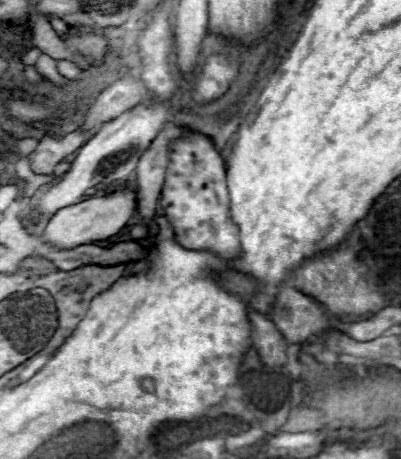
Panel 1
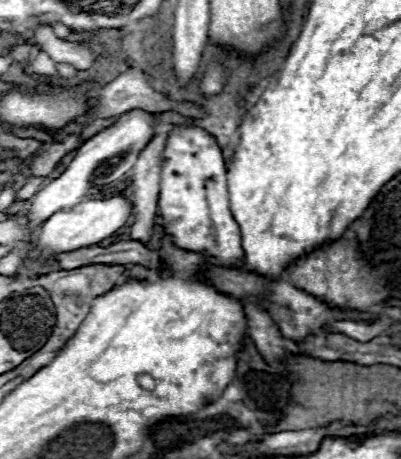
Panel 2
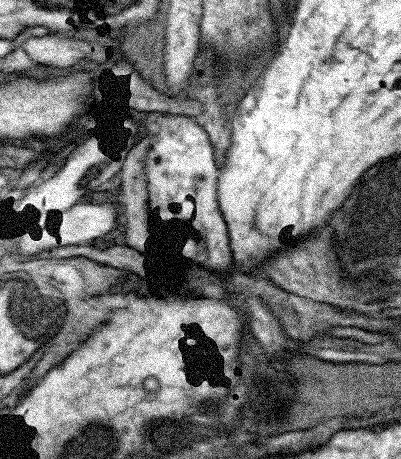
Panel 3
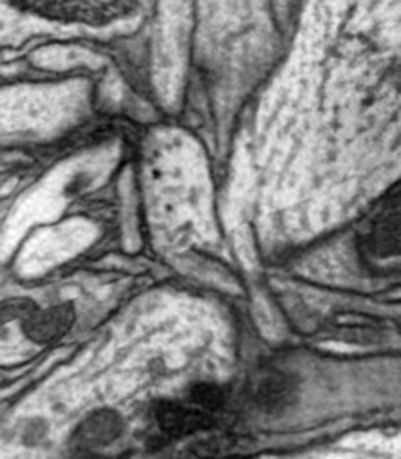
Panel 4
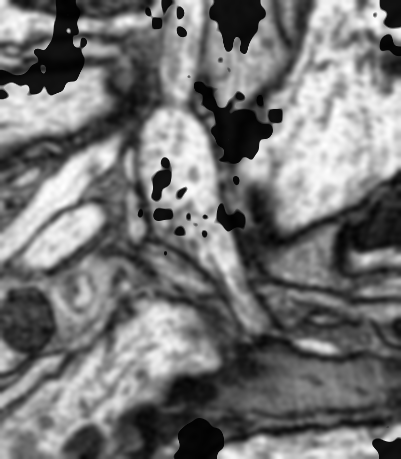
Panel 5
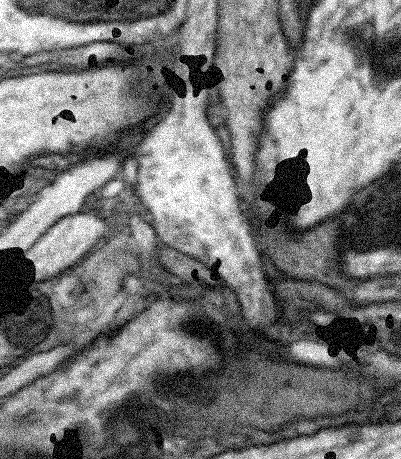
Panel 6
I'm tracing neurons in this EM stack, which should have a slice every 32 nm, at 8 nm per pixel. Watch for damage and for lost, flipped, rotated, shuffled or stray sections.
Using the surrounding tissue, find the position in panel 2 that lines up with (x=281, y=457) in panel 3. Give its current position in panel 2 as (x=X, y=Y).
(x=272, y=455)

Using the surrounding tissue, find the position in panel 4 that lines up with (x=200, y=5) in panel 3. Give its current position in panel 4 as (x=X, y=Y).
(x=191, y=14)

